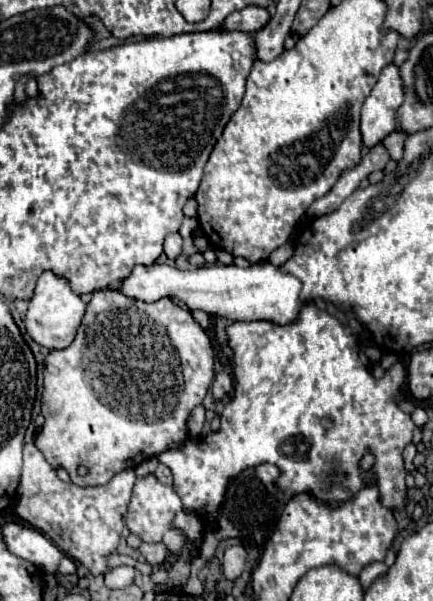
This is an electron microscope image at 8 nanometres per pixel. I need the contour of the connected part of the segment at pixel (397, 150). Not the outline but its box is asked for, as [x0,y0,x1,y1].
[383,132,405,162]

